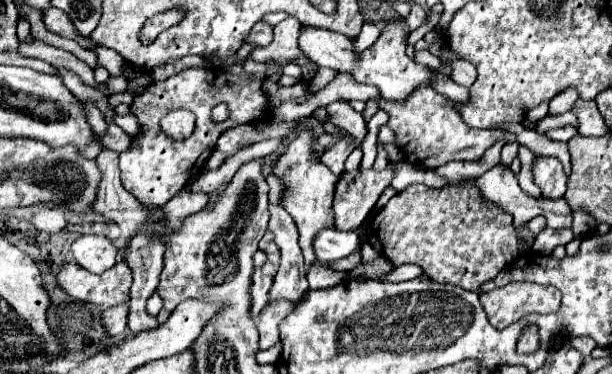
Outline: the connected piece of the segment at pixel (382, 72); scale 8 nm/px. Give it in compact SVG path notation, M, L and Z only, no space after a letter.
M392 18L386 22L380 38L374 42L374 46L370 46L368 50L364 50L362 54L356 54L353 47L353 41L338 32L330 32L324 28L312 28L312 26L304 26L302 34L300 34L300 48L302 52L318 66L328 66L334 68L336 72L350 72L350 76L356 82L364 82L364 84L374 84L380 94L386 100L402 100L406 98L416 86L420 84L430 84L430 72L426 66L410 60L406 56L406 46L402 44L402 40L406 40L408 36L408 26L402 18Z

